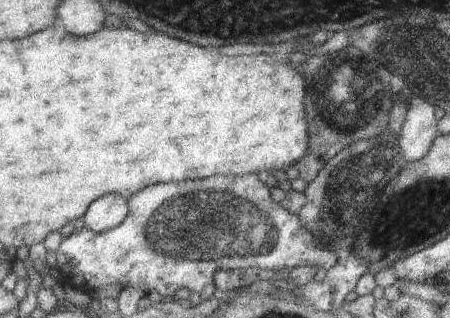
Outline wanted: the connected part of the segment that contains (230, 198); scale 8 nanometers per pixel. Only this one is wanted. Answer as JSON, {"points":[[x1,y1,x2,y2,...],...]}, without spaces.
{"points":[[260,174,215,175,181,183,159,183,129,199,129,217,122,225,96,233,86,227,63,239,56,253,57,267,64,286,90,294,97,287,120,283,125,287,141,287,147,293,156,291,165,299,173,300,179,289,197,292,202,300,211,300,217,285,215,275,221,269,236,268,290,270,305,265,319,265,328,271,339,263,339,255,323,245,303,223,300,217,273,201,271,191]]}

